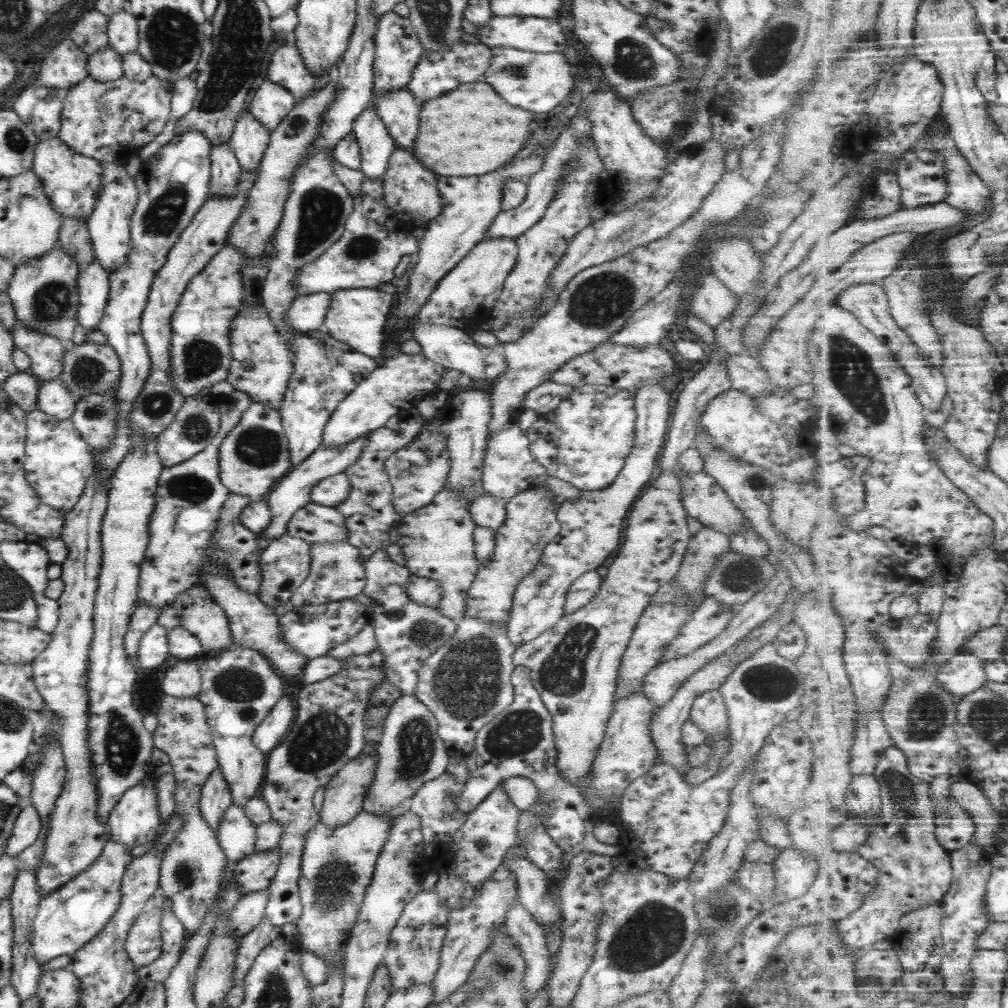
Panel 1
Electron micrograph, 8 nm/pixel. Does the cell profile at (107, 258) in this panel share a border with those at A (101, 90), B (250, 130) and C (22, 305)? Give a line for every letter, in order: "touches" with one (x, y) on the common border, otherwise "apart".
A: touches (105, 161)
B: apart
C: apart

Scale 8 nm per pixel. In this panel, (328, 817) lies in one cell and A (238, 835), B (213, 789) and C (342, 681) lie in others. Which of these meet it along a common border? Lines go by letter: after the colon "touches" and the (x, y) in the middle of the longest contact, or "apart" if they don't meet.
A: apart
B: apart
C: touches (340, 767)

